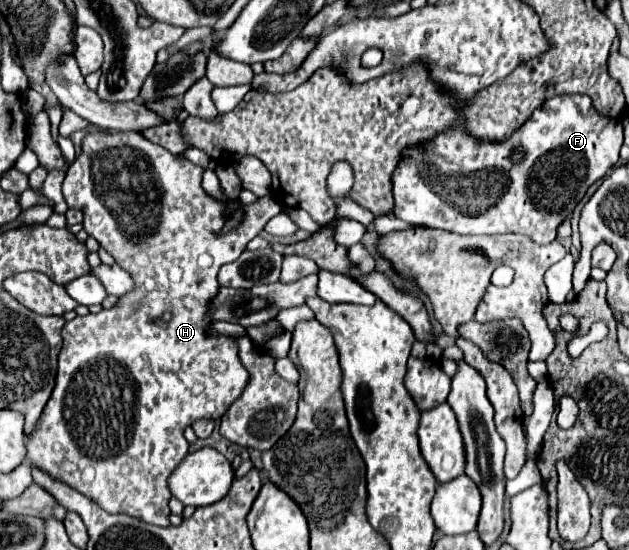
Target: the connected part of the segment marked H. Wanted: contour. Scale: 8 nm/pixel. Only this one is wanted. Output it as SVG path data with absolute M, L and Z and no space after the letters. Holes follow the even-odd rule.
M62 54L58 60L50 62L50 66L46 68L46 82L48 86L52 88L52 92L56 94L58 102L76 112L78 116L86 118L88 122L100 126L100 128L108 128L108 130L132 130L132 132L90 132L84 136L82 140L82 154L74 160L74 164L70 166L70 172L66 172L66 178L62 182L62 194L64 194L64 200L68 204L68 208L74 208L74 210L80 210L84 214L84 230L94 236L100 246L116 260L116 264L120 268L124 268L130 278L134 280L134 288L120 296L118 302L114 304L114 308L110 310L102 310L98 314L86 314L86 316L76 316L74 320L66 322L64 328L62 328L62 350L60 350L60 356L58 356L58 372L56 372L56 386L34 426L34 430L26 436L26 462L46 474L50 474L54 480L58 482L66 482L70 488L78 490L80 494L84 494L86 498L94 500L100 508L104 508L106 512L110 514L128 514L128 516L134 516L138 520L144 520L148 524L156 524L156 526L168 526L168 500L170 500L170 490L168 490L168 484L166 484L166 478L172 474L174 466L178 466L180 458L184 458L188 454L188 442L184 438L184 428L190 426L192 422L200 420L200 418L220 418L226 408L230 406L230 402L234 402L234 398L238 398L238 394L242 392L242 386L246 384L248 380L248 374L244 370L244 366L240 366L240 358L238 358L238 350L236 350L236 344L230 336L216 336L216 338L210 338L206 334L206 326L210 324L210 320L206 318L206 302L218 292L218 280L216 280L216 274L220 270L222 264L226 262L232 262L234 258L238 258L246 244L258 236L266 222L270 218L274 218L278 212L280 212L280 204L270 196L262 196L258 198L256 202L252 204L244 204L240 200L228 200L228 202L222 202L222 200L216 200L212 198L210 194L206 194L200 186L200 178L202 178L202 168L192 164L190 160L178 160L174 154L170 154L168 150L164 150L162 146L158 144L152 144L150 140L146 140L140 130L146 130L150 126L160 126L160 124L166 124L170 120L176 120L178 114L182 112L182 108L174 110L170 118L162 118L160 114L156 114L154 110L146 108L144 104L136 102L136 100L130 100L130 102L108 102L108 100L102 100L96 92L92 92L86 82L84 82L84 76L76 64L76 60L70 56L70 54ZM240 212L242 218L240 222L236 224L234 230L228 230L228 232L222 232L224 230L224 224L236 214Z

